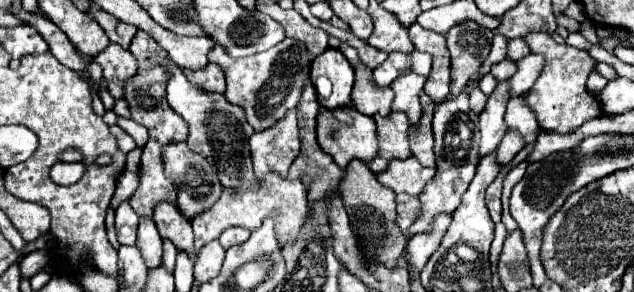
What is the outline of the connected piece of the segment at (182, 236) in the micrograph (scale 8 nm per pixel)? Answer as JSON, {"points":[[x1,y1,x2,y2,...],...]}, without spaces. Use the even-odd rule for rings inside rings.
{"points":[[163,203,163,205,155,207,153,221,155,221,161,237,169,239,177,247,177,251,187,253,191,259,197,257,197,251,193,247,191,223,187,219,183,219,183,215,175,207,171,207,171,203]]}

